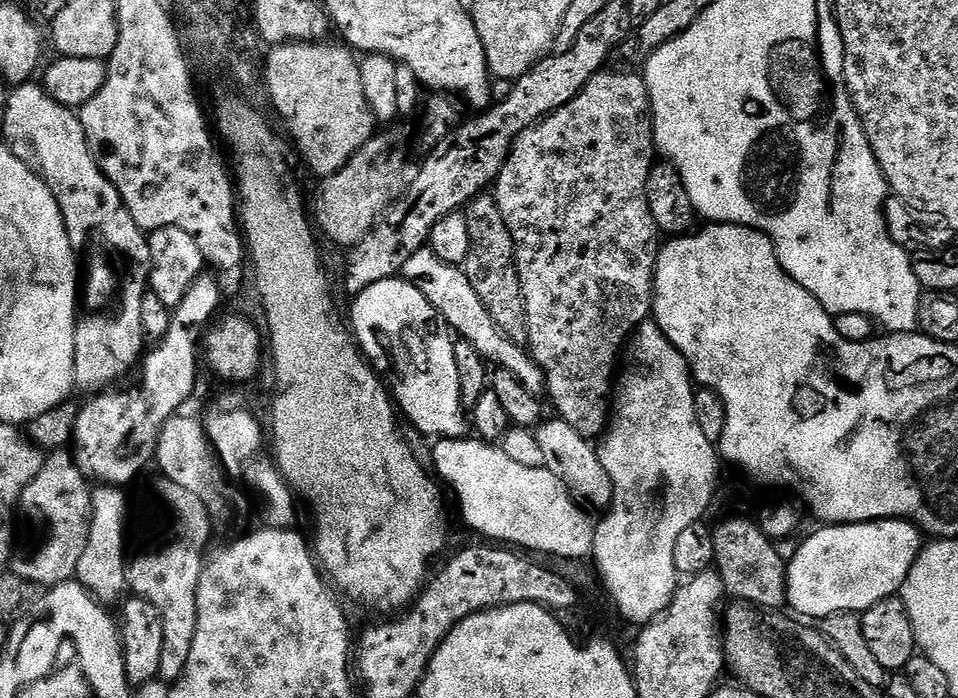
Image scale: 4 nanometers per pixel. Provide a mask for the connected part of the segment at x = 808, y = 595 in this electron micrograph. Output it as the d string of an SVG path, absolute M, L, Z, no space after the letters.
M871 520L865 524L820 526L787 561L788 598L800 618L823 618L839 612L862 614L908 584L908 575L922 551L922 533L910 520Z

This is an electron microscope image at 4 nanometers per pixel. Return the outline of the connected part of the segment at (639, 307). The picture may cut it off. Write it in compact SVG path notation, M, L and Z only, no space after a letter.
M601 70L597 76L590 82L586 82L586 86L582 91L569 102L566 106L559 108L557 112L547 116L545 120L537 122L533 128L528 128L521 136L517 137L512 152L508 156L508 161L502 166L500 176L496 179L494 185L494 205L500 211L501 221L507 226L512 235L513 242L516 243L516 268L520 271L520 284L524 294L524 308L528 314L528 330L526 333L527 339L532 339L530 345L531 357L536 361L537 366L544 371L546 392L547 395L552 395L552 404L556 407L555 415L559 419L565 420L574 430L578 430L578 434L582 434L587 440L595 441L597 438L603 437L610 419L610 401L614 396L614 377L617 375L618 367L616 368L616 359L621 359L622 353L625 351L626 345L631 341L635 331L649 319L654 312L654 293L656 290L656 263L660 257L660 249L662 247L662 233L658 225L656 225L656 215L652 213L652 203L648 200L648 181L652 178L652 165L658 156L656 140L652 137L652 100L648 96L648 87L644 81L643 75L636 70L628 70L632 72L608 72L609 70Z

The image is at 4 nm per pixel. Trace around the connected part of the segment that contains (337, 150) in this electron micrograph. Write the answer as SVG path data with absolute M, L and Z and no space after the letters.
M289 42L287 44L282 44L276 47L273 47L271 51L267 53L266 56L266 63L264 65L264 82L263 82L263 87L265 89L268 88L268 96L270 99L272 99L272 104L274 107L276 107L276 112L278 115L281 116L282 119L284 119L284 124L286 127L288 127L288 132L287 135L290 137L292 135L292 140L291 143L294 145L296 143L296 148L298 151L300 151L300 156L302 159L305 160L306 163L308 163L308 168L310 171L313 172L314 175L316 175L316 178L323 178L326 176L329 176L330 174L334 174L338 170L342 170L342 166L346 166L346 162L350 162L350 158L354 158L354 154L358 154L358 150L362 150L362 146L366 146L366 142L370 139L371 136L377 131L378 128L378 121L375 116L375 114L372 113L370 110L370 102L366 102L366 94L362 90L362 74L360 73L360 60L357 59L357 57L354 55L353 49L345 46L343 43L337 42L337 44L328 44L329 42Z

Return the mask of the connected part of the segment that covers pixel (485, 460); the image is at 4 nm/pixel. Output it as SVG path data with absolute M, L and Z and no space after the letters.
M479 438L468 439L441 439L439 444L444 452L434 453L432 460L436 463L435 475L445 485L452 484L464 511L464 520L474 531L489 536L492 542L562 558L591 555L596 524L583 512L581 501L559 472L551 467L535 468L532 464L523 464L520 460L512 460L510 453L496 448L500 446Z

